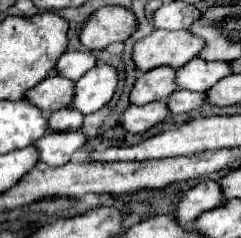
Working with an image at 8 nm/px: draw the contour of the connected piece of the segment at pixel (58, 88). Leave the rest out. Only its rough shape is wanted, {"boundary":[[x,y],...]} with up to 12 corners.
{"boundary":[[47,76],[27,92],[43,112],[69,108],[75,82]]}

